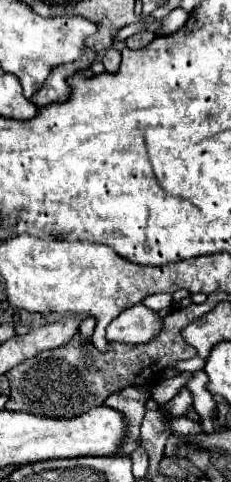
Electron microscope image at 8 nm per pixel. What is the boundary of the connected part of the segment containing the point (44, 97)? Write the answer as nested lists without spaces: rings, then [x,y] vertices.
[[[79,58],[79,62],[69,62],[67,66],[57,66],[49,74],[47,82],[39,88],[39,92],[31,98],[31,102],[35,102],[37,108],[43,108],[43,106],[49,106],[55,102],[65,102],[71,94],[67,76],[71,76],[73,72],[83,70],[83,68],[85,68],[85,58]]]

